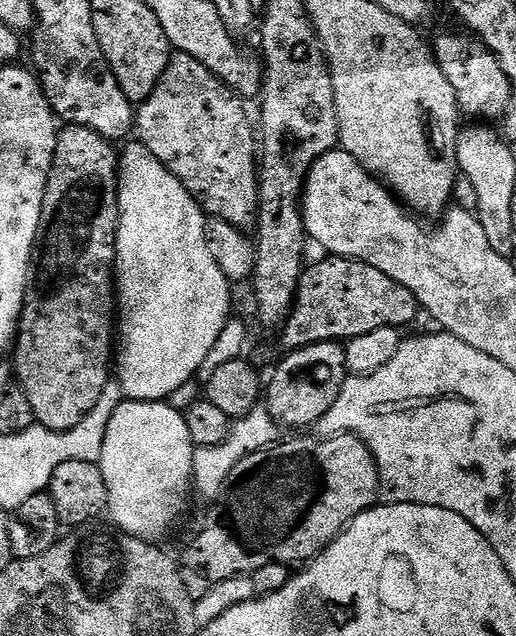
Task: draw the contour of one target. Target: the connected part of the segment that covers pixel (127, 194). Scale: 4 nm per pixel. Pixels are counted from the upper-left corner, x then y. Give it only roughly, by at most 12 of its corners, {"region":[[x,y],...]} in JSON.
{"region":[[118,157],[114,377],[171,398],[230,320],[200,204]]}

